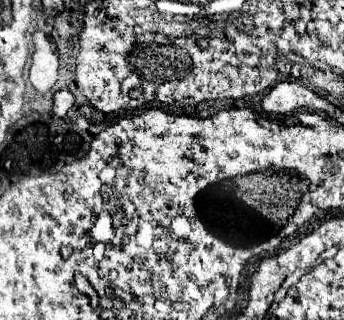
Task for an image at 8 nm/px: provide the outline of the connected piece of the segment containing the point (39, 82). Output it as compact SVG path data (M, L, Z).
M42 31L34 33L34 47L30 83L38 93L46 93L58 81L58 53L50 47L50 41Z

